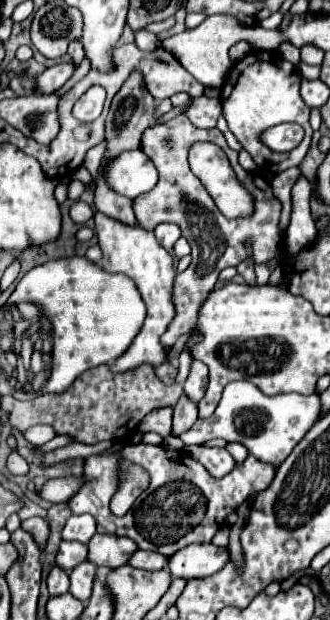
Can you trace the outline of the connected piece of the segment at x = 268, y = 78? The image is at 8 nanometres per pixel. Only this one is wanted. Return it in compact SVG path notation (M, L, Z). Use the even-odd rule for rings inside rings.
M252 50L236 62L230 70L226 84L222 86L220 100L224 106L224 116L228 120L230 132L238 138L238 142L250 152L254 162L264 170L282 172L292 166L298 166L308 152L312 140L310 128L310 108L300 98L300 74L298 70L282 58L276 50ZM282 122L296 122L304 128L304 140L290 152L274 152L266 144L262 144L260 136L264 130L282 124Z

